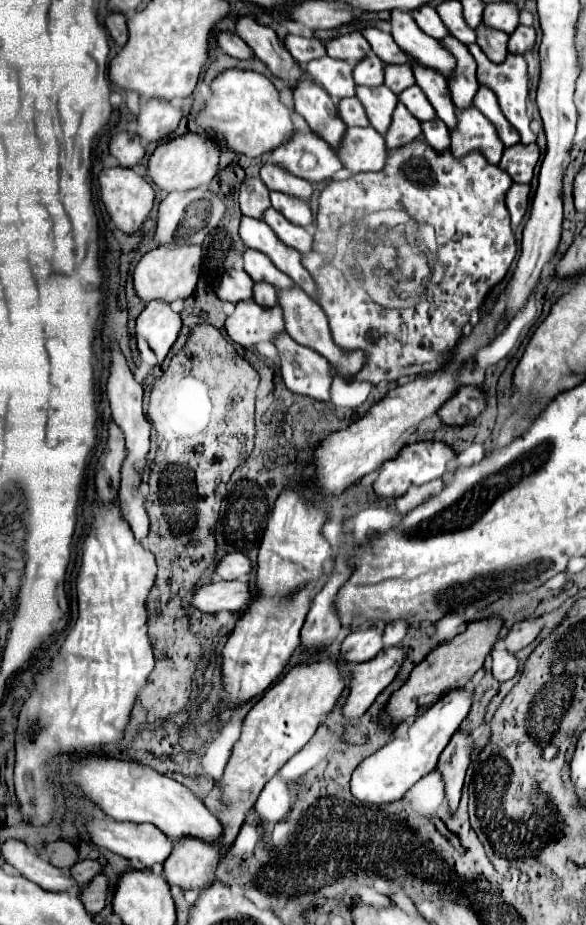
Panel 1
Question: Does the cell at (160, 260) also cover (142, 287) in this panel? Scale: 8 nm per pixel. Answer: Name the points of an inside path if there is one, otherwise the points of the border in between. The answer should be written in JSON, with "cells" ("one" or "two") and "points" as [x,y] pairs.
{"cells":"one","points":[[144,270]]}

